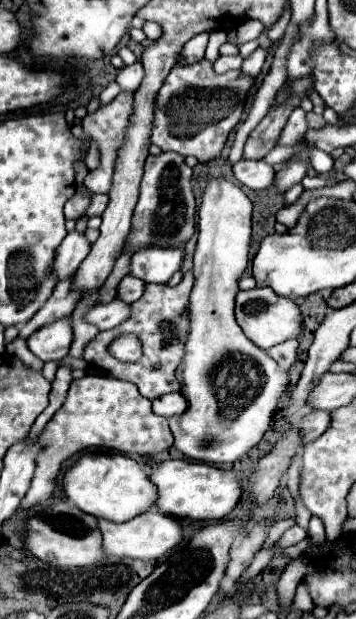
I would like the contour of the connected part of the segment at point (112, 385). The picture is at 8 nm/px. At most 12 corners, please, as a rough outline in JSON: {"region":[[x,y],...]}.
{"region":[[73,380],[41,438],[23,508],[49,500],[81,450],[155,454],[169,420],[137,386]]}

